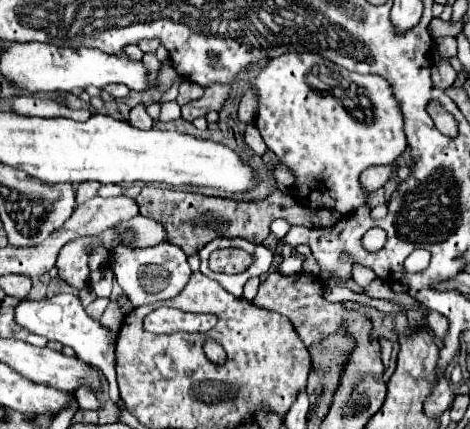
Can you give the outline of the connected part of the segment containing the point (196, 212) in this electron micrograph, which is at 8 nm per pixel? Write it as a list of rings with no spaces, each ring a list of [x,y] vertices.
[[[143,186],[135,202],[139,204],[139,214],[163,224],[167,232],[165,240],[183,248],[187,256],[197,254],[203,246],[207,246],[207,242],[215,238],[247,238],[253,244],[261,244],[271,234],[269,226],[277,218],[285,218],[291,225],[308,228],[331,227],[341,218],[341,214],[333,214],[335,210],[327,210],[327,208],[309,210],[301,206],[293,196],[287,196],[279,190],[259,202],[237,202],[237,200],[225,200],[225,198],[209,198],[209,196],[195,194],[195,192],[179,192],[179,190],[169,190],[169,188]]]

